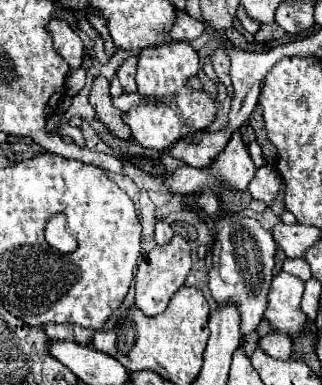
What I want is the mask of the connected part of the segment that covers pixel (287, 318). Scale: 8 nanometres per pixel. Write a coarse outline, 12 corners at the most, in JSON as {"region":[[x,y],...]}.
{"region":[[272,279],[264,319],[296,341],[306,327],[302,279]]}

